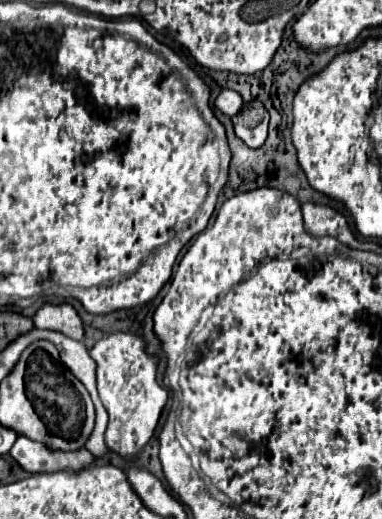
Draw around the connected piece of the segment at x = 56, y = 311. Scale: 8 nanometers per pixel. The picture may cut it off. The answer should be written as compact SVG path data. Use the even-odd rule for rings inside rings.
M46 303L36 315L34 315L34 325L38 329L50 329L50 331L58 331L70 339L82 341L84 339L84 325L78 317L78 313L74 311L72 305L64 303L64 305L50 305Z

